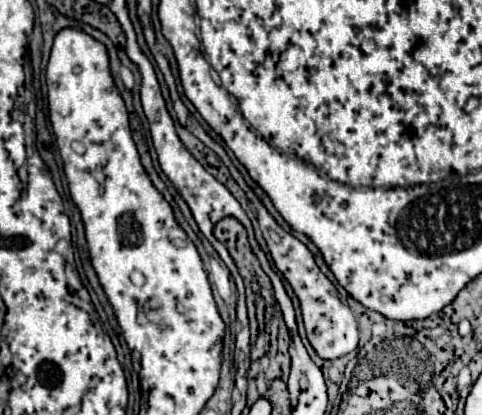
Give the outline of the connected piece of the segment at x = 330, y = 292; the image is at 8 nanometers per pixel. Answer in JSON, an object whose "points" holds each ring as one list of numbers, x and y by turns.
{"points":[[148,27,144,29,143,33,151,53,155,58,156,64,158,64,158,68,162,70,164,80,166,80,166,84,168,84,170,98,172,98,172,104,174,104,174,112,176,112,176,116,178,116,178,122,180,122,184,128,188,128,196,138,200,138,208,148,212,148,212,150,218,154,218,158,226,164,226,168,230,170,233,179,240,188,246,192,248,200,254,204,254,208,256,208,256,212,258,212,260,230,262,230,262,236,264,236,264,240,266,240,266,244,268,244,268,250,270,250,270,254,272,254,272,260,274,260,276,268,282,272,282,276,290,282,294,294,296,294,298,300,300,300,302,318,304,318,304,328,306,328,306,336,308,336,312,348,314,348,316,354,318,354,320,358,324,358,324,360,336,360,336,358,340,358,340,356,350,354,350,352,356,350,356,346,358,346,358,330,356,330,356,322,354,322,354,316,352,316,348,304,342,304,342,302,340,302,338,290,336,290,334,284,320,272,320,268,316,266,316,262,314,262,310,250,308,250,298,238,294,238,292,234,288,234,288,232,286,232,286,230,268,214,268,210,260,204,260,200,258,200,256,194,250,190,250,187,246,184,238,169,234,168,234,164,232,164,230,158,226,156,224,148,222,148,220,144,216,144,216,142,202,130,202,126,196,122,196,118,188,112,188,108,182,104,182,100,180,100,180,96,178,96,176,84,174,84,174,76,172,76,172,72,170,72,170,64,168,64,168,60,166,60,166,58,157,50,154,30]]}

